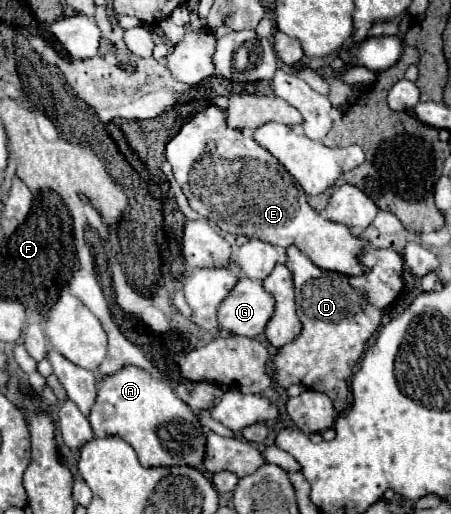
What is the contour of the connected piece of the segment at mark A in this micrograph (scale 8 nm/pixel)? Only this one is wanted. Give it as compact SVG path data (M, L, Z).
M120 368L112 376L98 376L96 402L90 410L94 436L120 436L138 454L142 466L194 466L204 460L206 434L198 416L160 378L142 368Z

